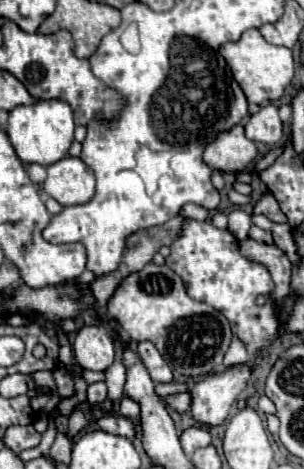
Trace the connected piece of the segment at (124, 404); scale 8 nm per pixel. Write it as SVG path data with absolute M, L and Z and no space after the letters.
M124 397L120 400L117 412L118 415L122 415L122 417L139 417L140 403L136 403L136 401L130 399L130 397Z

